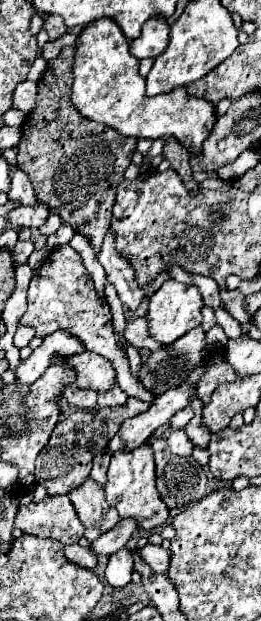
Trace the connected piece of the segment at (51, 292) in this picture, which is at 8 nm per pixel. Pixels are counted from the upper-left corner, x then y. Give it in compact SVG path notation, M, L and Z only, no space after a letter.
M68 244L52 250L50 256L44 260L44 264L40 268L36 268L32 274L32 280L28 286L28 310L20 318L18 324L32 326L36 330L36 336L40 336L40 338L46 334L52 334L56 330L62 330L62 332L82 340L86 350L96 352L114 364L114 370L118 376L116 382L128 396L140 398L144 402L152 402L154 396L136 378L132 378L128 358L118 348L112 326L108 326L108 322L110 322L110 310L108 310L108 306L104 306L104 302L98 302L90 274L86 272L86 268L82 264L80 254L76 250L72 250Z

